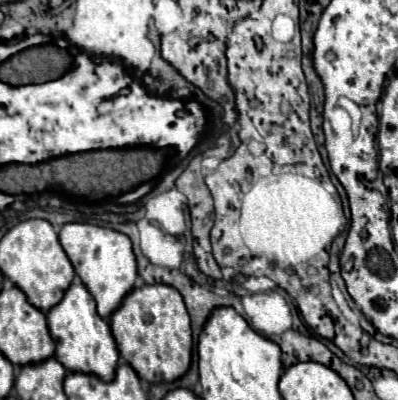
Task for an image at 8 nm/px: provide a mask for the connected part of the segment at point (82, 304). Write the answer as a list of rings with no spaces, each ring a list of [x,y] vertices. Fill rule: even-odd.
[[[75,278],[71,286],[65,290],[61,302],[47,312],[47,324],[57,344],[55,358],[59,358],[59,362],[63,362],[63,366],[67,366],[69,372],[87,372],[103,380],[113,378],[119,360],[119,350],[115,346],[109,324],[97,314],[95,300],[81,280]]]

